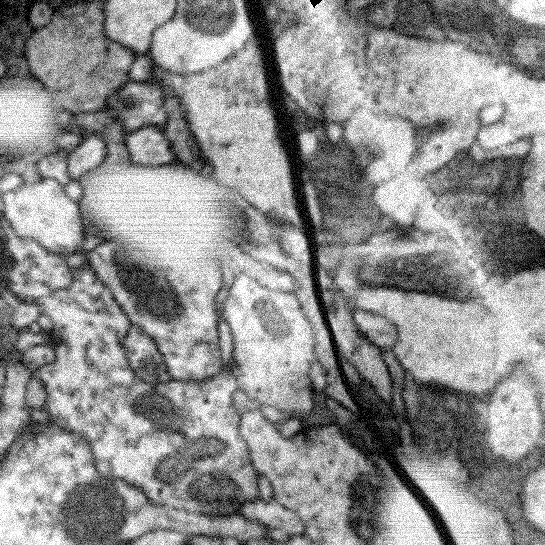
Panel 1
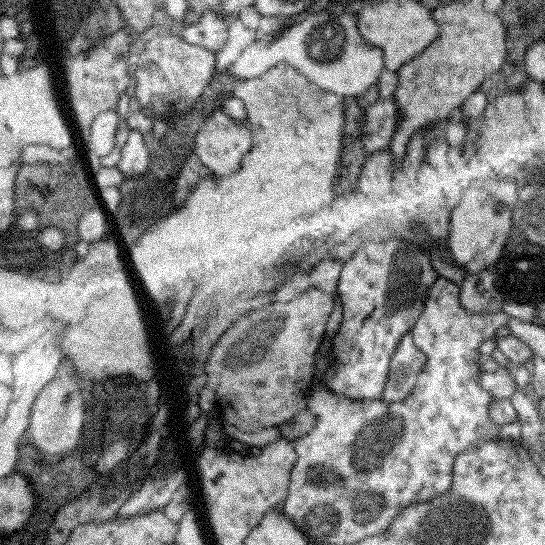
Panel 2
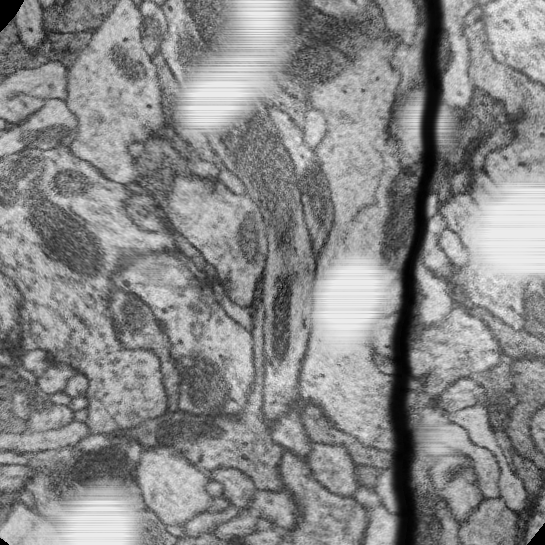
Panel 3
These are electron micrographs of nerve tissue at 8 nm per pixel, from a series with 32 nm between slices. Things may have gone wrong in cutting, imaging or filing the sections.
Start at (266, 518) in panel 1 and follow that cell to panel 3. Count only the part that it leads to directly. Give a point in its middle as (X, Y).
(47, 128)

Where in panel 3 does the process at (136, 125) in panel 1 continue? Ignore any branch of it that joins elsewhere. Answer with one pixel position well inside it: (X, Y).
(328, 462)

